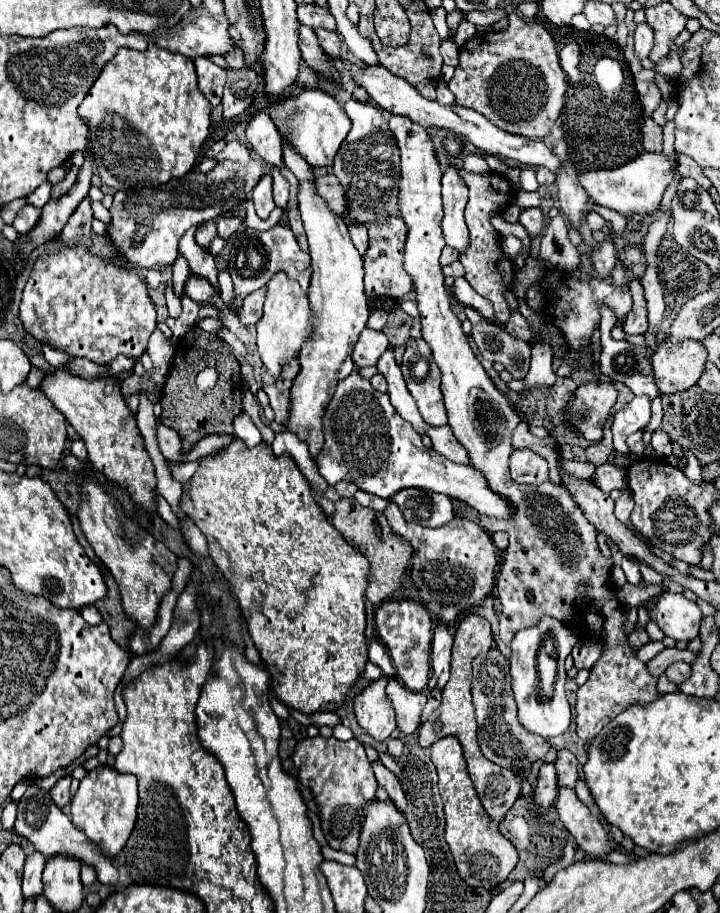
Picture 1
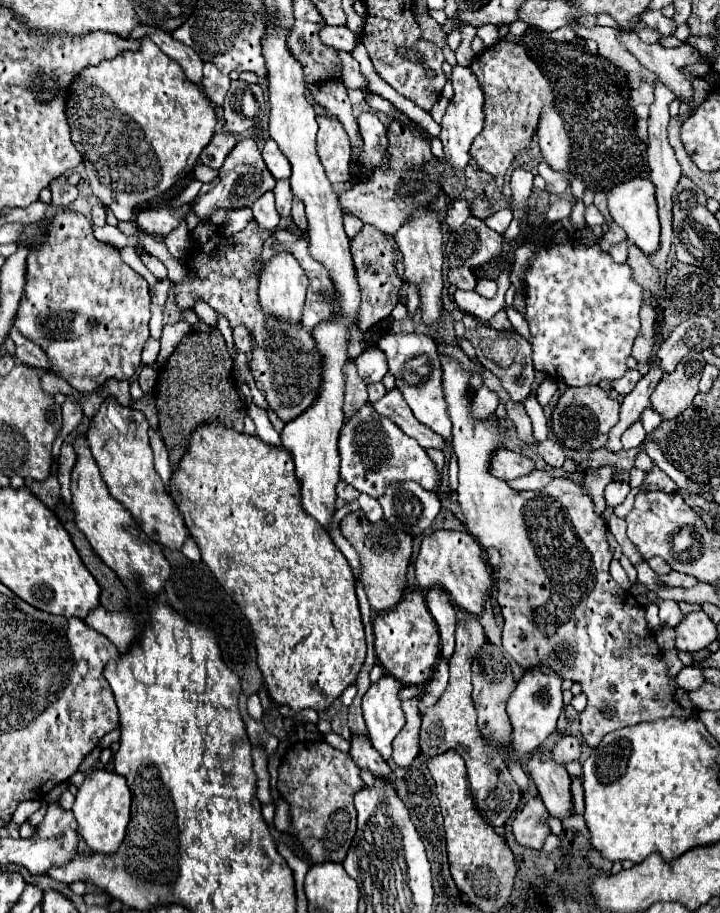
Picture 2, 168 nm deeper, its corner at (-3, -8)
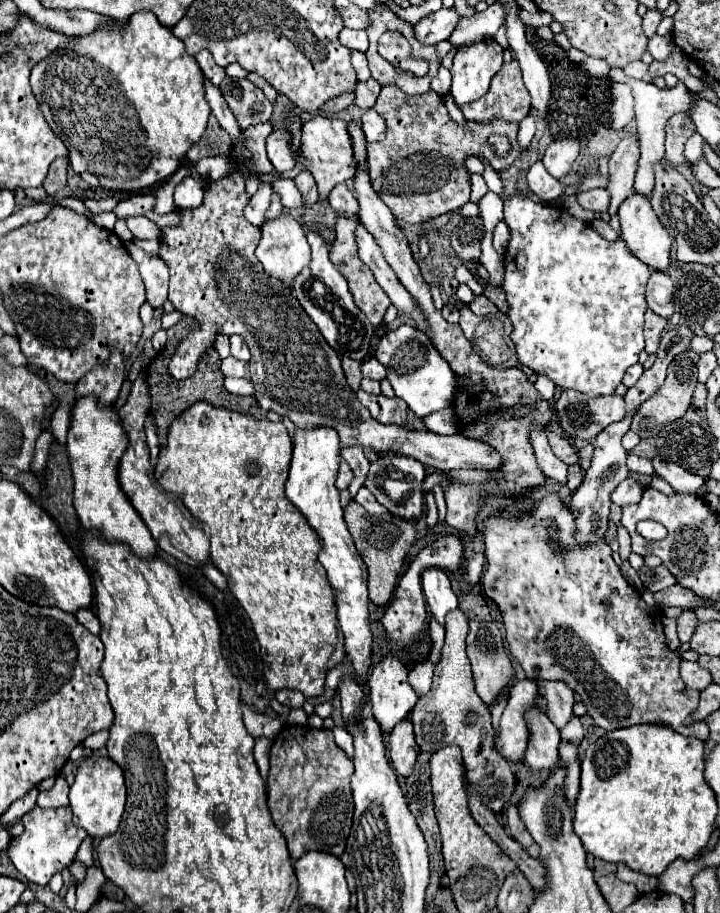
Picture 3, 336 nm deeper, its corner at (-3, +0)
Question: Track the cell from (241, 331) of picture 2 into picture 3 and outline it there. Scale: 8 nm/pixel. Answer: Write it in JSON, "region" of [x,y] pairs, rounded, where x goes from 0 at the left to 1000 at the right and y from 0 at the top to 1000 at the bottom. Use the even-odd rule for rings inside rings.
{"region":[[[329,368],[321,370],[321,390],[335,394],[335,396],[346,396],[346,392],[349,392],[343,377],[335,370],[329,370]]]}

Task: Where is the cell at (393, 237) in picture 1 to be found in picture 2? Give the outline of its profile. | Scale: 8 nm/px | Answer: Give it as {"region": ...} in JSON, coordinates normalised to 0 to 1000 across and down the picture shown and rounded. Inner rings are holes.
{"region":[[[510,245],[504,248],[499,261],[488,263],[488,278],[493,283],[493,294],[499,300],[499,311],[504,322],[504,335],[499,340],[499,348],[504,348],[504,364],[546,342],[549,333],[554,331],[557,318],[563,313],[551,300],[554,274],[549,269],[551,265],[546,258],[538,258],[529,252],[521,252],[521,248]]]}

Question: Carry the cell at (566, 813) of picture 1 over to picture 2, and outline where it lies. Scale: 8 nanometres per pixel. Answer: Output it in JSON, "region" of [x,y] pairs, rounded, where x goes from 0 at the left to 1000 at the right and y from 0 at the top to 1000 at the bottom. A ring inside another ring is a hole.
{"region":[[[743,821],[732,839],[763,892],[779,900],[785,896],[793,896],[796,872],[793,872],[793,850],[788,848],[788,843],[768,835],[763,821]]]}

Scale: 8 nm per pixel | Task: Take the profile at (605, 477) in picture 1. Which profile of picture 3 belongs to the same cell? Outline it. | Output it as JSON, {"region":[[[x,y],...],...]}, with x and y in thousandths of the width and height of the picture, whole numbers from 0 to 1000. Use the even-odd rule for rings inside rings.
{"region":[[[874,521],[874,524],[868,524],[863,528],[863,532],[857,532],[857,537],[854,537],[854,541],[851,541],[849,548],[854,552],[860,552],[860,554],[874,554],[874,552],[888,550],[890,543],[893,543],[893,532],[882,524]]]}

